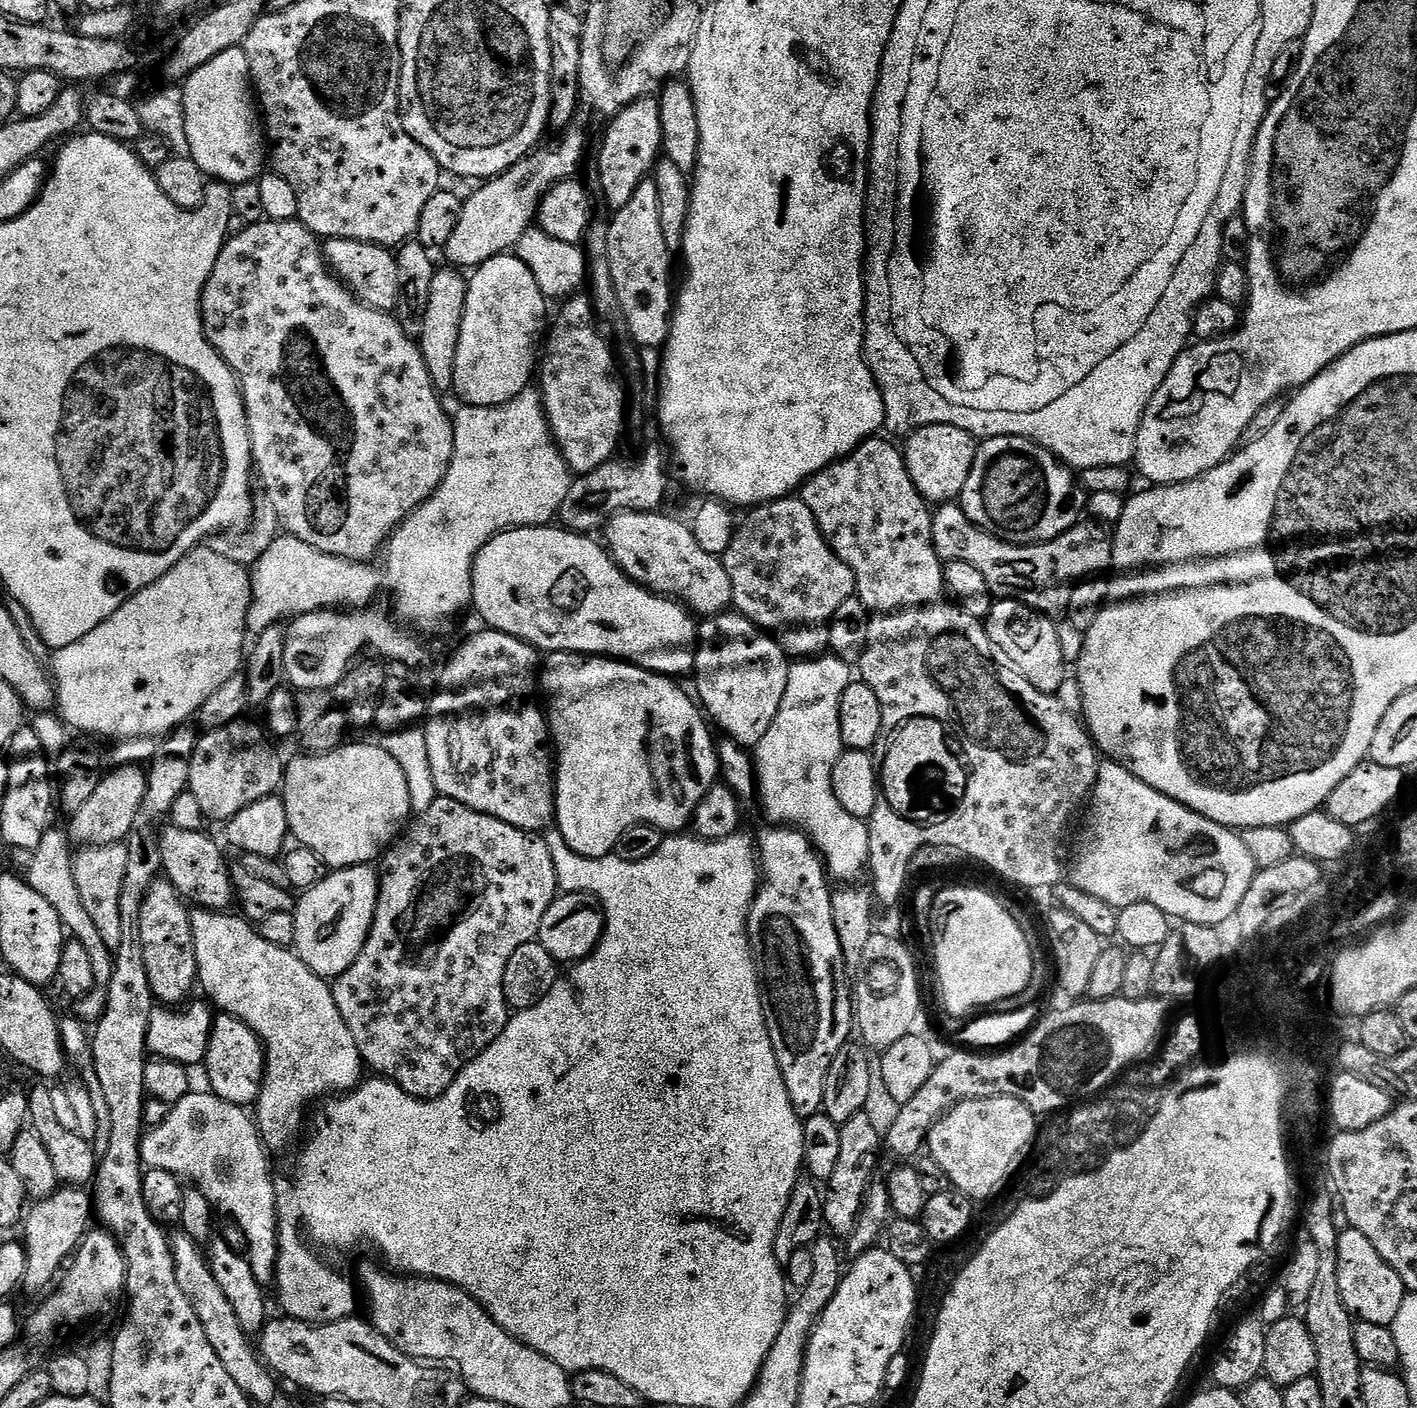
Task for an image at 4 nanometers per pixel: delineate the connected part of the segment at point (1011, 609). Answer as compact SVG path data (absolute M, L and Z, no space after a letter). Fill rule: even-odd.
M997 599L992 605L992 612L989 614L986 627L988 636L994 642L1002 654L1010 658L1010 662L1016 669L1022 673L1028 681L1039 692L1056 694L1059 687L1062 686L1066 677L1066 665L1062 658L1062 645L1058 642L1058 630L1056 629L1057 621L1051 616L1045 616L1042 612L1037 612L1028 604L1023 604L1020 600L1002 600Z

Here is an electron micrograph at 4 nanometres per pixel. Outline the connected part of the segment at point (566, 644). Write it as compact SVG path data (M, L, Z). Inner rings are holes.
M541 526L539 528L510 528L500 532L476 555L472 567L472 604L476 612L485 620L487 627L493 632L510 634L522 642L534 645L541 653L550 652L579 652L589 658L593 656L607 656L613 660L626 660L629 664L637 664L647 672L658 672L661 676L680 678L683 672L691 673L696 663L696 649L698 647L698 624L693 613L689 612L679 600L667 596L659 596L631 580L612 559L603 547L595 544L593 537L588 534L570 532L563 526Z

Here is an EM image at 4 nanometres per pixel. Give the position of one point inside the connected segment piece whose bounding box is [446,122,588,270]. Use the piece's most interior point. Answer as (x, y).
(494, 221)

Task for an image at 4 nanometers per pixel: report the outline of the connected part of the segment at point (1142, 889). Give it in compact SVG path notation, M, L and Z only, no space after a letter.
M1104 762L1100 765L1100 772L1096 775L1096 786L1092 789L1090 805L1092 809L1088 812L1088 825L1084 828L1084 833L1080 836L1080 849L1076 852L1076 861L1072 864L1072 876L1070 882L1078 890L1086 890L1086 894L1094 894L1096 898L1102 898L1111 908L1117 910L1135 904L1153 904L1158 906L1169 916L1184 924L1214 924L1223 925L1223 920L1228 920L1237 915L1240 911L1240 903L1246 898L1246 892L1250 890L1250 884L1254 882L1258 865L1252 857L1252 852L1246 846L1243 835L1239 831L1223 828L1218 822L1207 820L1202 814L1187 808L1185 804L1180 804L1177 800L1171 800L1169 796L1164 796L1158 790L1146 786L1131 772L1115 762Z

